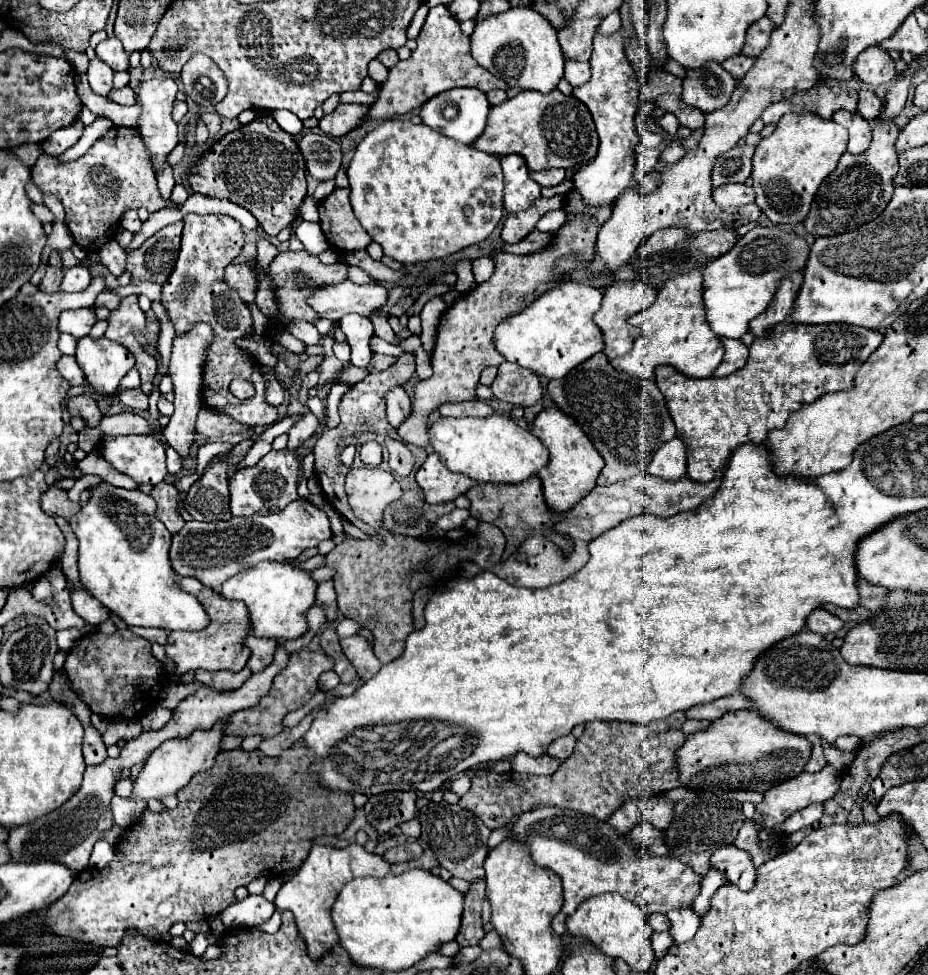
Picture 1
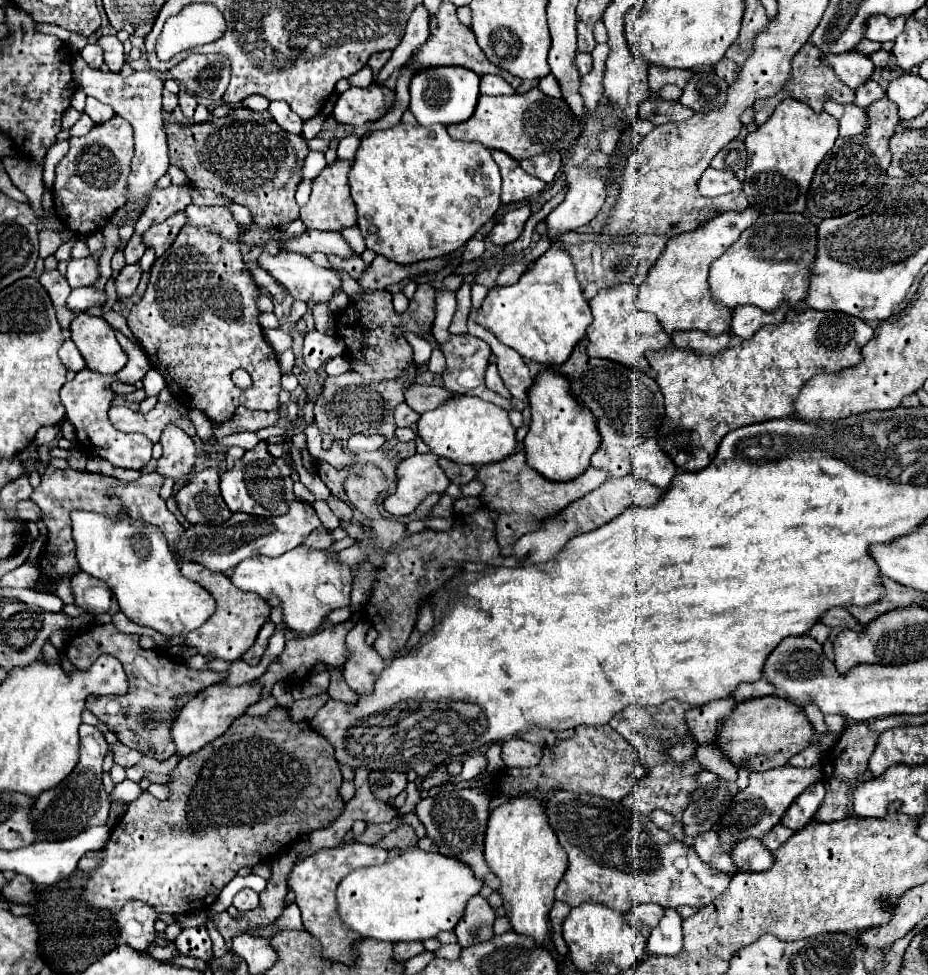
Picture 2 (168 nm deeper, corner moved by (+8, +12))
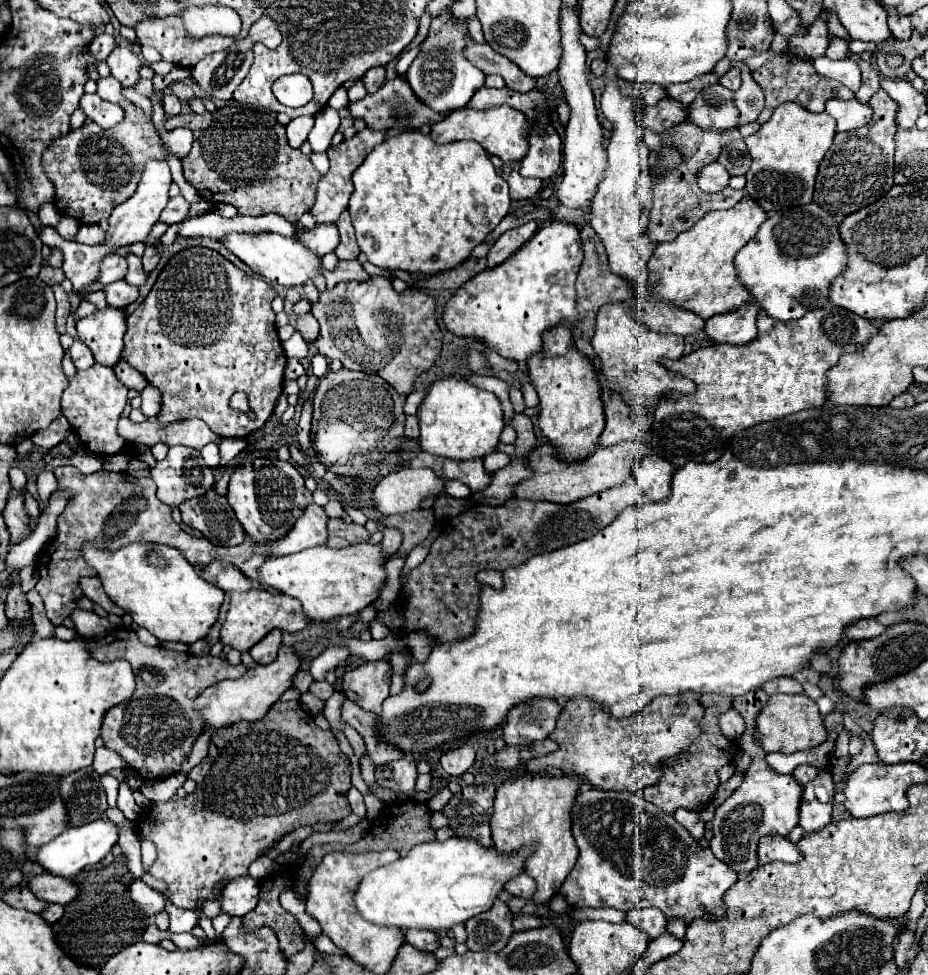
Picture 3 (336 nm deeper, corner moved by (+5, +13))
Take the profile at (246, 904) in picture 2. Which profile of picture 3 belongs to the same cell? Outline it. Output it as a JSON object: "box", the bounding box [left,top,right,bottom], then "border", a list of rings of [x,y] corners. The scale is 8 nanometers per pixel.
{"box":[219,874,259,918],"border":[[[247,874],[231,880],[223,888],[219,904],[223,914],[243,918],[257,906],[257,900],[259,900],[259,882]]]}

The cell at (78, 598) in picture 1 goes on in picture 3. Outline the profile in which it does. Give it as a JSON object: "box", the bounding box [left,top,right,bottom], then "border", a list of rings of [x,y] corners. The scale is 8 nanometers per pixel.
{"box":[79,576,123,614],"border":[[[95,576],[95,578],[83,578],[79,584],[81,584],[83,594],[85,594],[89,600],[93,600],[95,604],[99,604],[101,608],[105,608],[107,612],[117,612],[117,614],[123,612],[121,608],[117,608],[117,606],[107,598],[107,594],[105,594],[105,590],[103,590],[103,586],[101,586],[101,580],[99,580],[97,576]]]}

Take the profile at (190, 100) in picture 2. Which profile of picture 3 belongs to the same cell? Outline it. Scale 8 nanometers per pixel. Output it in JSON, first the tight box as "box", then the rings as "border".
{"box":[171,82,193,102],"border":[[[175,82],[175,84],[171,86],[171,90],[173,90],[173,94],[175,94],[179,100],[185,100],[185,102],[189,102],[189,100],[193,98],[193,88],[191,88],[189,84]]]}

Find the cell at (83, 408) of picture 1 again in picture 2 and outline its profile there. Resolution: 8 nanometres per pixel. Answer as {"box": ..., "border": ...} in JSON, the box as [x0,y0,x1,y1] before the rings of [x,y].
{"box":[60,369,152,471],"border":[[[90,369],[78,371],[76,377],[72,381],[66,381],[60,389],[60,401],[66,407],[66,419],[74,423],[76,437],[88,455],[102,457],[110,461],[114,467],[140,471],[152,459],[152,441],[142,433],[124,433],[112,427],[106,415],[106,409],[112,405],[114,399],[114,393],[108,389],[110,383],[112,377],[104,377]]]}

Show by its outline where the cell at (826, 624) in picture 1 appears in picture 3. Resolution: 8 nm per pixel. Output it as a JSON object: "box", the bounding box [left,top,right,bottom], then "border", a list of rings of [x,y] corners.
{"box":[845,618,885,640],"border":[[[867,618],[863,622],[857,622],[855,626],[849,626],[845,630],[845,636],[849,640],[869,640],[869,638],[877,638],[883,632],[885,632],[883,624],[879,624],[875,618]]]}

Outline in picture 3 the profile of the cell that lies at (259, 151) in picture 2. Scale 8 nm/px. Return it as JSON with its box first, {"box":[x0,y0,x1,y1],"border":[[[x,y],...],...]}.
{"box":[165,106,321,224],"border":[[[225,106],[215,110],[213,120],[207,128],[199,130],[199,114],[185,114],[185,116],[173,116],[167,118],[165,128],[191,128],[193,130],[193,148],[187,158],[181,160],[183,164],[183,176],[185,180],[201,194],[201,198],[209,202],[225,202],[237,208],[239,216],[263,216],[269,212],[275,212],[283,218],[287,218],[291,224],[297,224],[299,218],[309,212],[315,204],[315,190],[317,182],[321,180],[321,174],[313,168],[311,160],[301,152],[293,150],[287,144],[285,126],[277,122],[275,114],[255,110],[251,106]]]}

